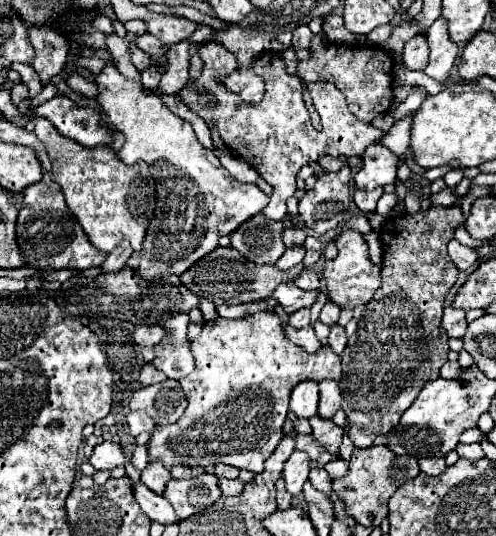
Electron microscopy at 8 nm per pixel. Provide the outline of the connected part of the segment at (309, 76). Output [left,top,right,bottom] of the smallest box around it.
[298,35,392,123]

